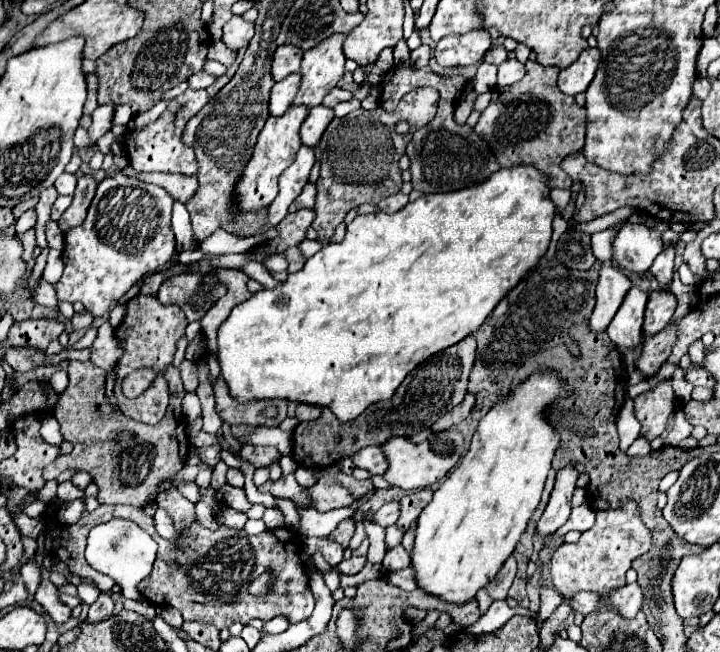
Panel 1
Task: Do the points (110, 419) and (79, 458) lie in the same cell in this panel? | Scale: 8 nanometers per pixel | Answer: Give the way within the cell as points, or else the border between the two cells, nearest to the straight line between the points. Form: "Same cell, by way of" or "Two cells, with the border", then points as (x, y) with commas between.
Same cell, by way of (94, 440)

